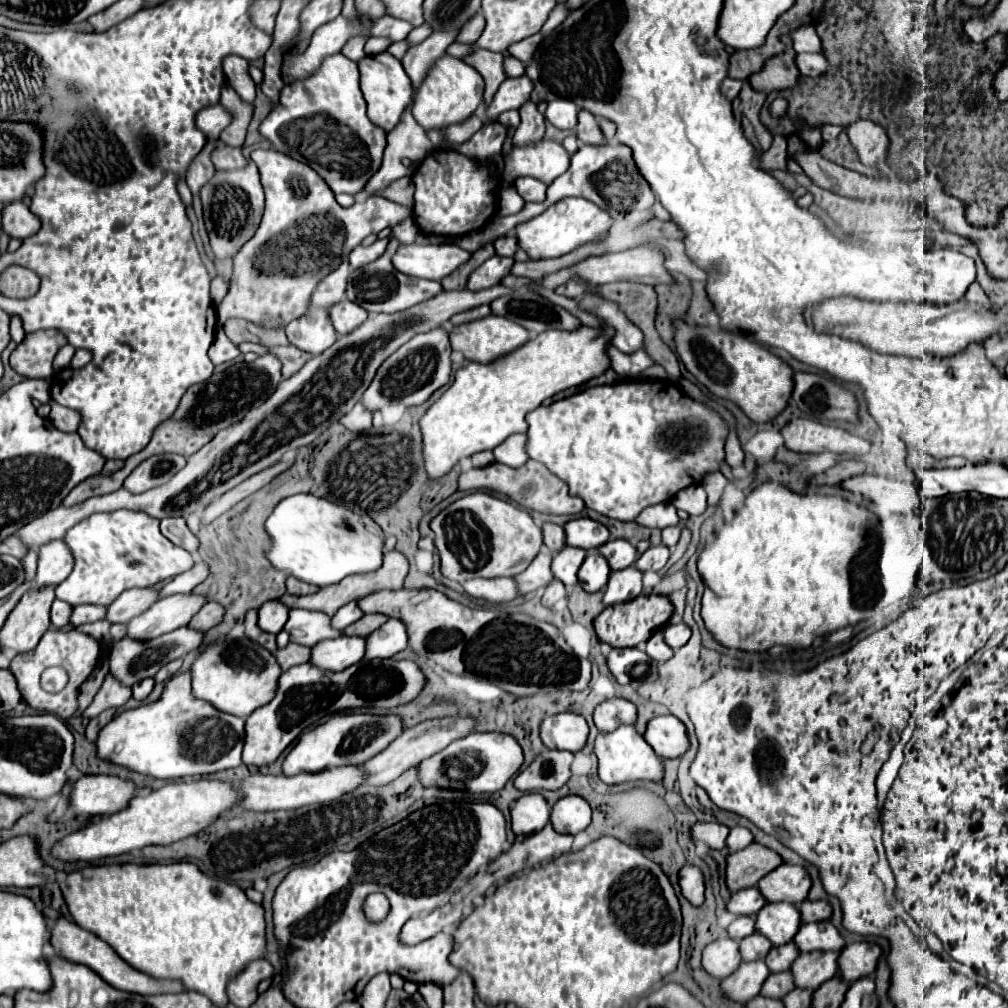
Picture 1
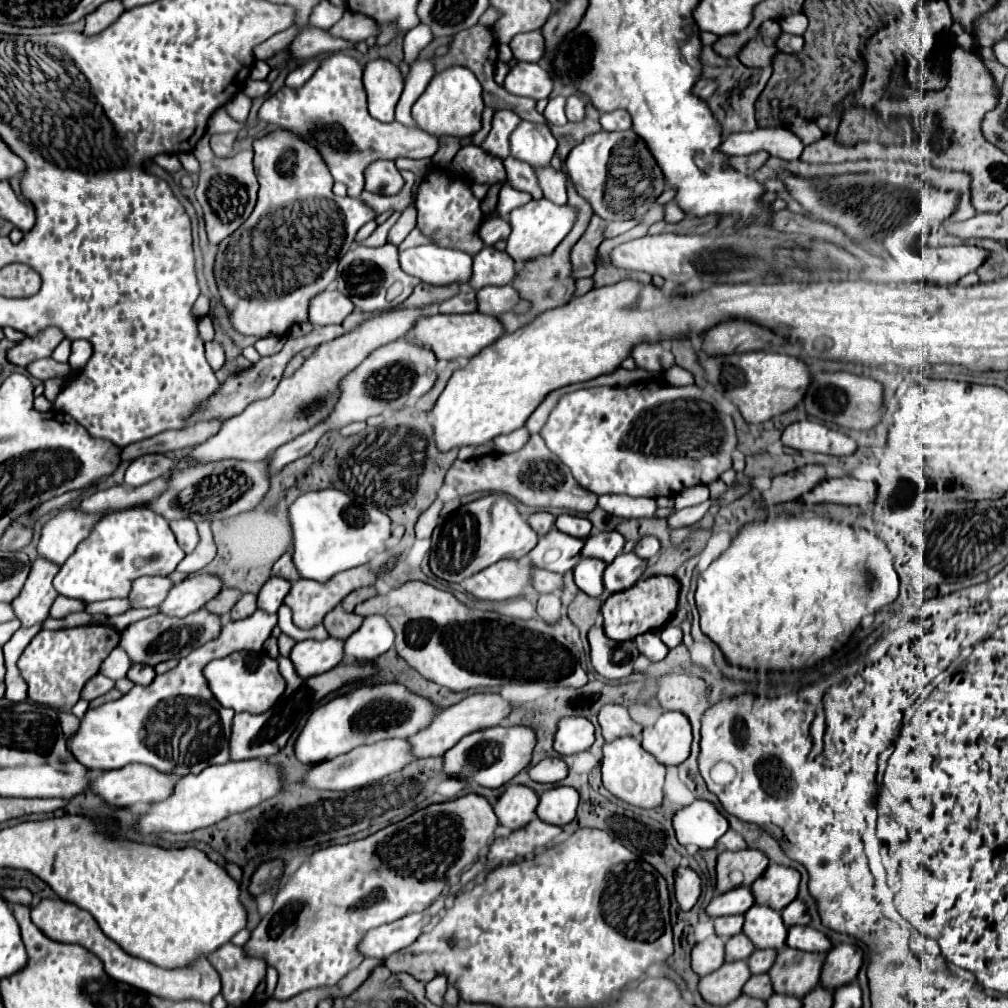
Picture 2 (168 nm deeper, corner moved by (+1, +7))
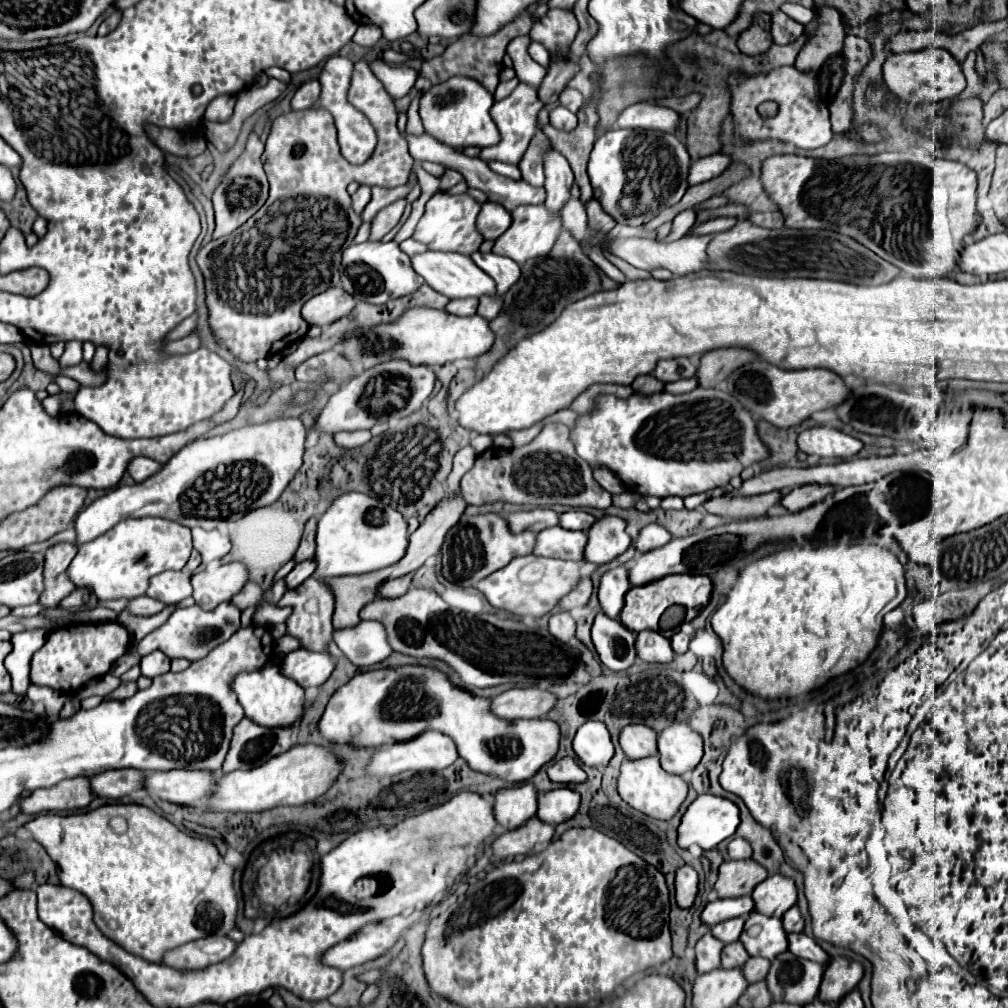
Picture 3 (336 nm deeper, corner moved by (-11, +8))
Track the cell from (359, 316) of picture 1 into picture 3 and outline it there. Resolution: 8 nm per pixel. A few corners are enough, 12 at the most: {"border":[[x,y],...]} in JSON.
{"border":[[328,288],[304,304],[308,324],[324,326],[348,316],[356,300]]}

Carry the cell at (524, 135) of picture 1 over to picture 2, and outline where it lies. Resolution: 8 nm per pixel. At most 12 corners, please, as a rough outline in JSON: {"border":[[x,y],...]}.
{"border":[[522,121],[510,155],[548,167],[556,139],[546,125]]}

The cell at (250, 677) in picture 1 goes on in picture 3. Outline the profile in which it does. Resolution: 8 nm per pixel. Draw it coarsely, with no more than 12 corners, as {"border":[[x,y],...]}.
{"border":[[280,666],[234,676],[246,718],[276,728],[302,716],[304,688]]}

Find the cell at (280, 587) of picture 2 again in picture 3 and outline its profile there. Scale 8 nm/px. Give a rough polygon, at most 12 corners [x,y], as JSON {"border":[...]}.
{"border":[[314,560],[300,562],[284,578],[286,588],[300,586],[312,576]]}

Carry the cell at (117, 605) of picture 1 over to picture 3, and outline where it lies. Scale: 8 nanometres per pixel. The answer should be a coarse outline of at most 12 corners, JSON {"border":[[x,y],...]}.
{"border":[[166,570],[152,576],[150,598],[176,604],[192,596],[190,574]]}

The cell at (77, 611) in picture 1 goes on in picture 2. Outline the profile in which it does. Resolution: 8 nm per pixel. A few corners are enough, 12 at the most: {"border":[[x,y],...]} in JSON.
{"border":[[108,599],[90,603],[88,613],[106,617],[122,615],[130,609],[128,599]]}

